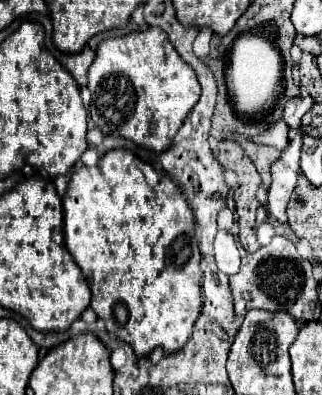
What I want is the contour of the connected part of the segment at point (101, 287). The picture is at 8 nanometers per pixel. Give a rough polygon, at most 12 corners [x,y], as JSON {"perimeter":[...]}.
{"perimeter":[[114,149],[72,171],[64,239],[138,357],[200,317],[194,213]]}

